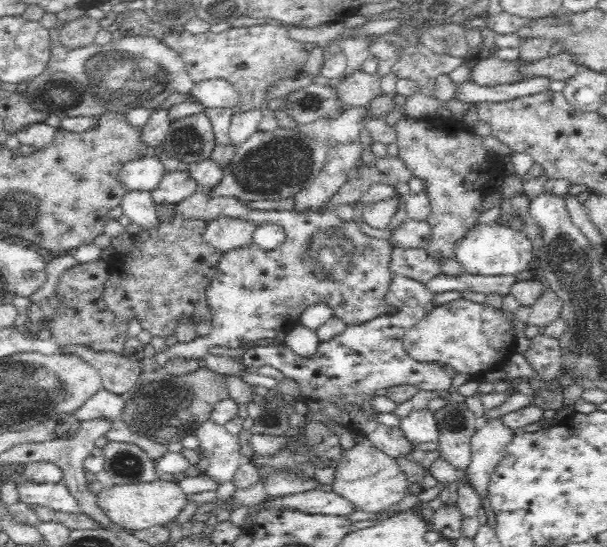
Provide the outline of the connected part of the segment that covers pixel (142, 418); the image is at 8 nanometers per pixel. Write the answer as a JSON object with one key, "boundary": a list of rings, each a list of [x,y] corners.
{"boundary":[[[199,368],[187,375],[171,375],[162,372],[164,380],[153,381],[145,385],[137,384],[131,388],[120,418],[125,421],[130,431],[146,438],[165,441],[181,434],[192,435],[196,428],[210,418],[211,408],[215,402],[229,398],[229,393],[223,387],[225,378],[209,370]]]}

